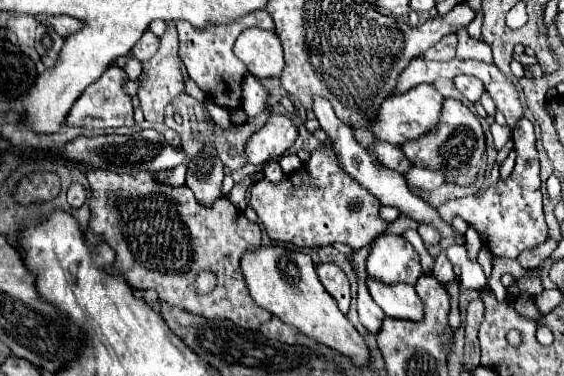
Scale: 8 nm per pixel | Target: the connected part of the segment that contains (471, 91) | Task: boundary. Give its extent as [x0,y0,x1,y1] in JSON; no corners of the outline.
[453,76,485,102]

